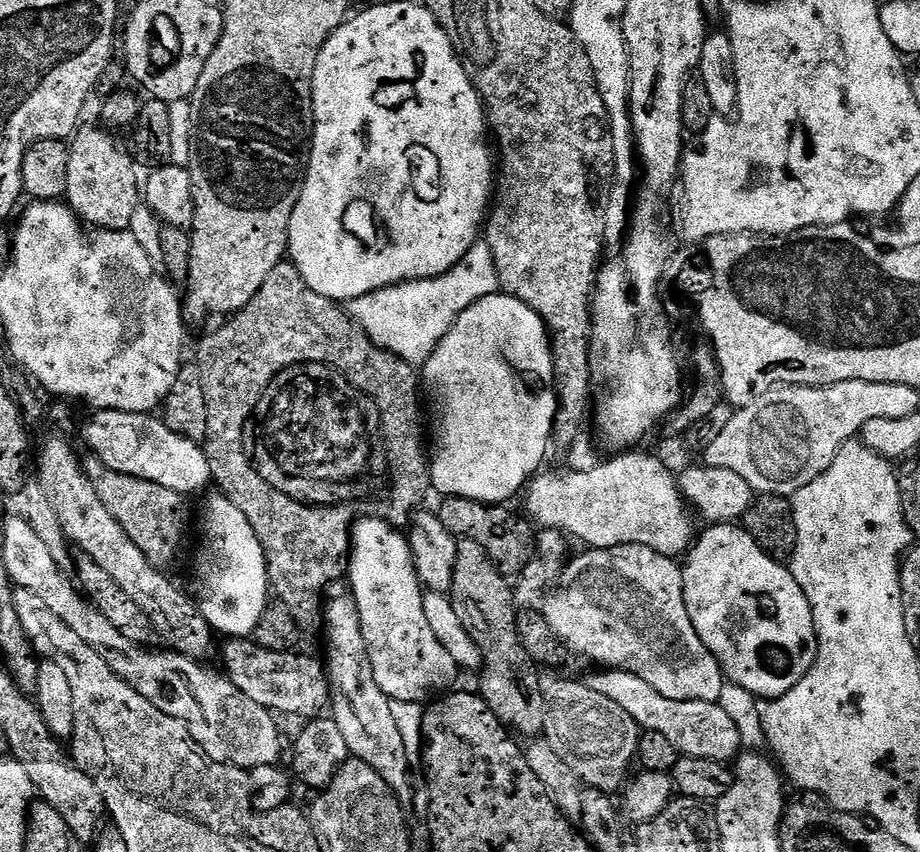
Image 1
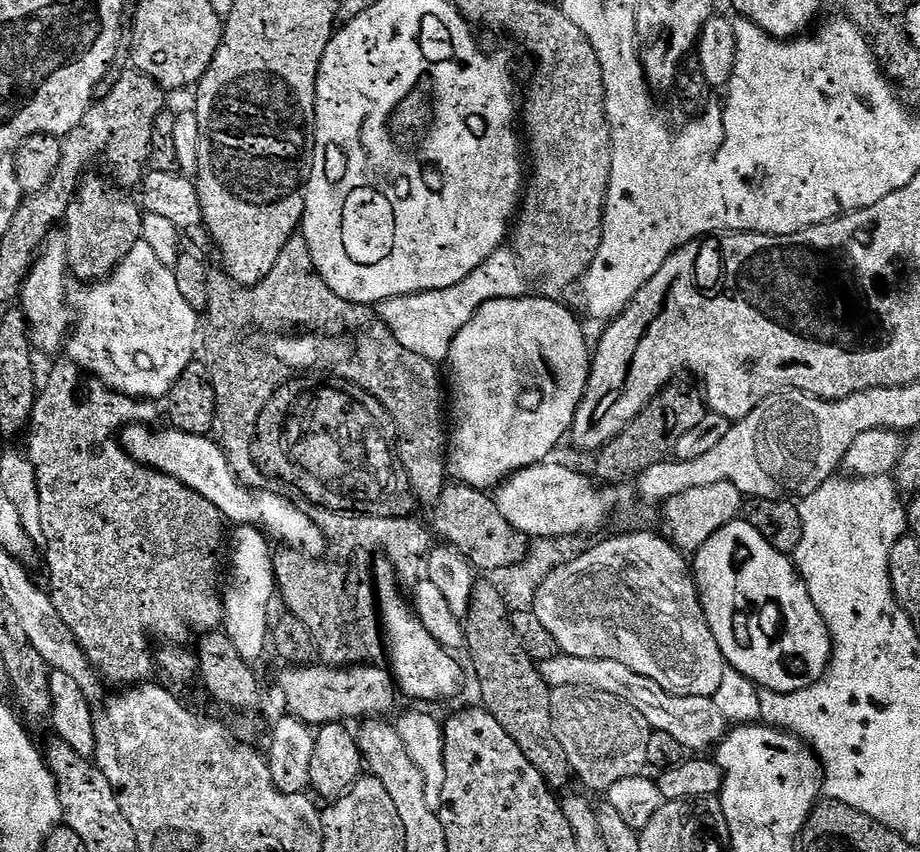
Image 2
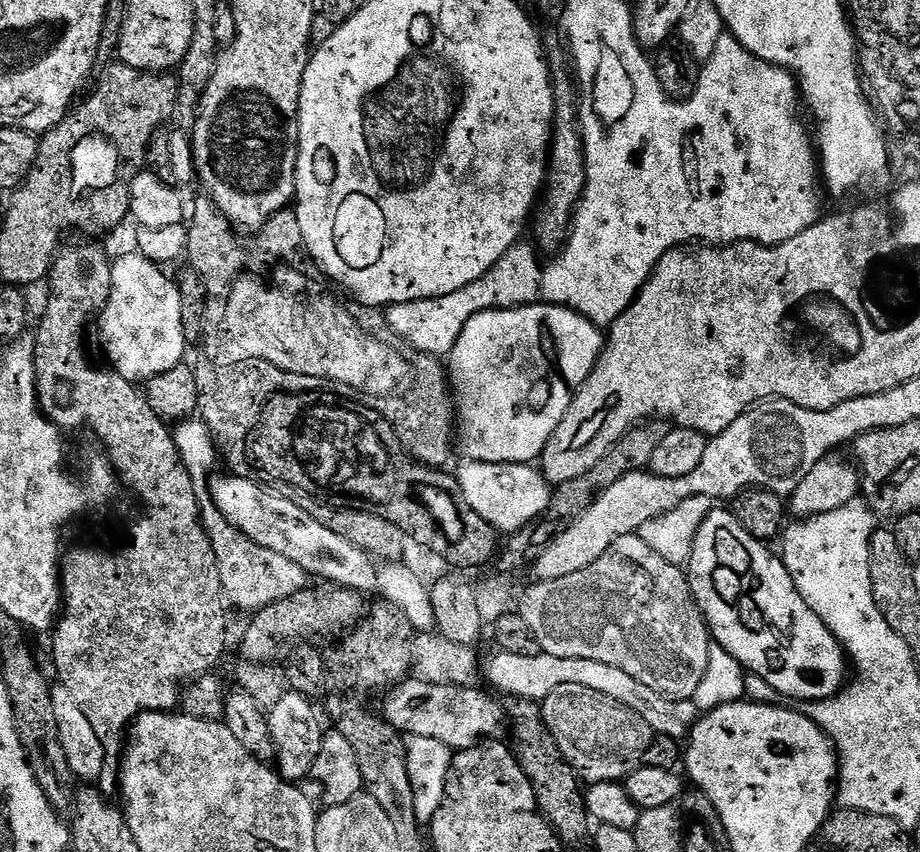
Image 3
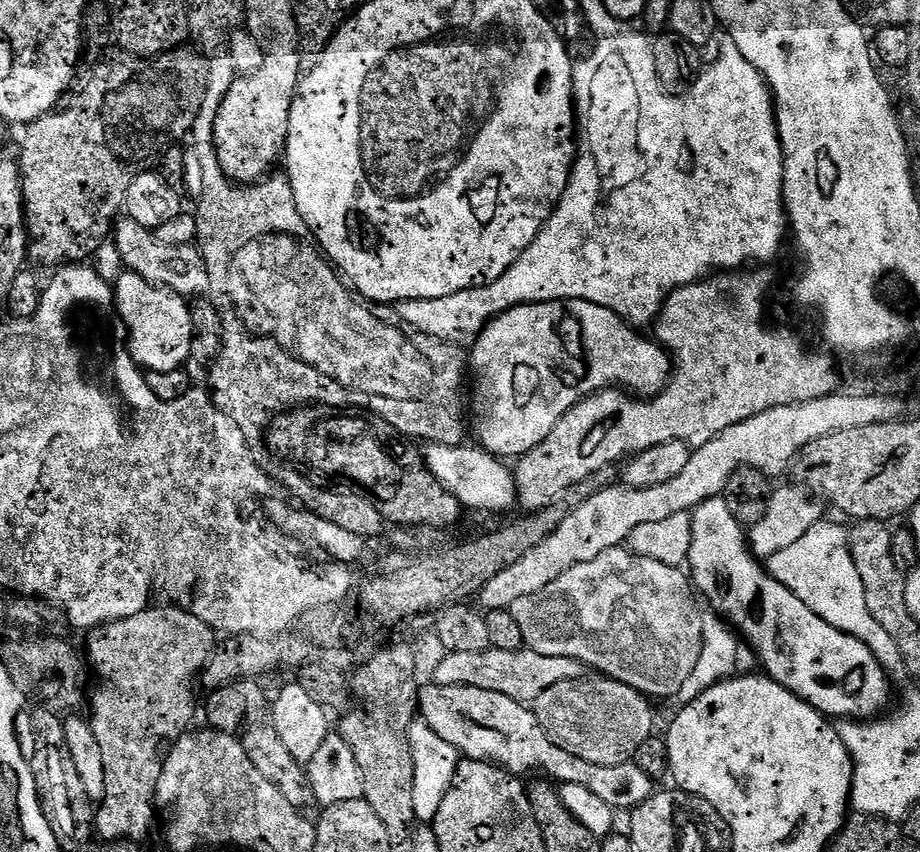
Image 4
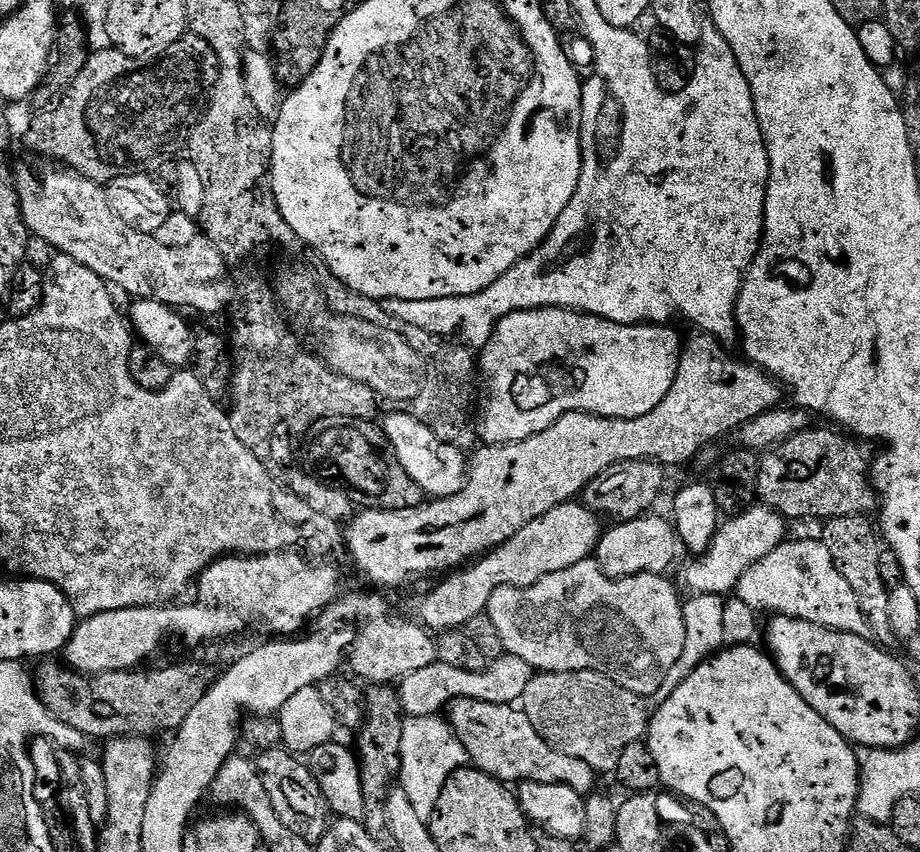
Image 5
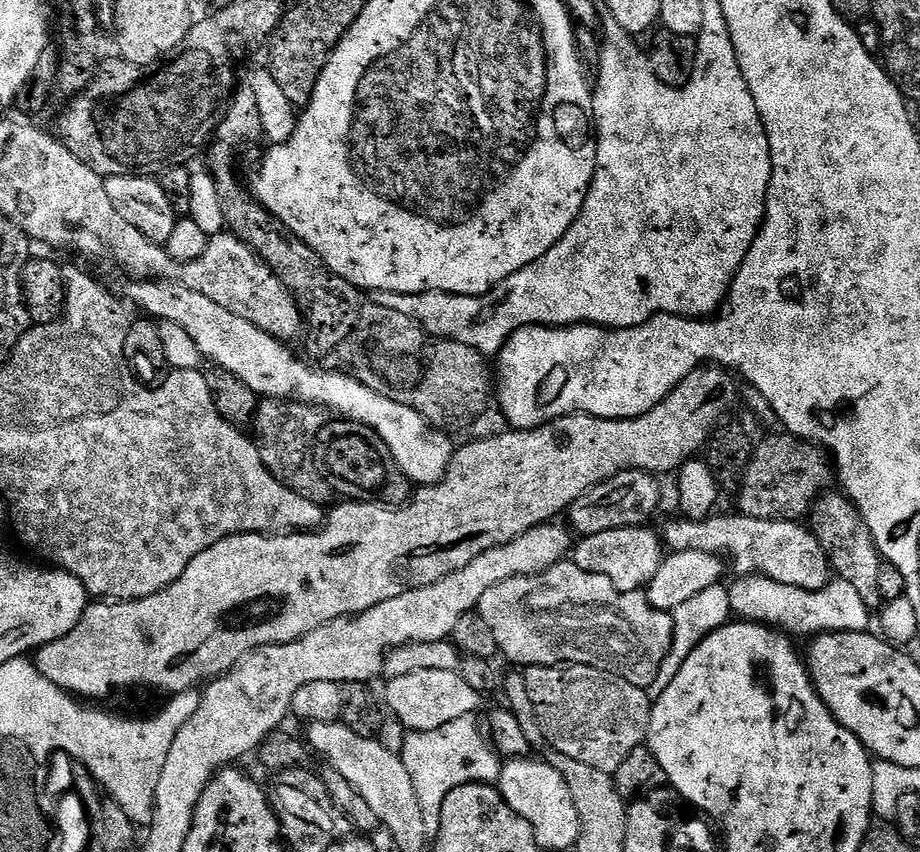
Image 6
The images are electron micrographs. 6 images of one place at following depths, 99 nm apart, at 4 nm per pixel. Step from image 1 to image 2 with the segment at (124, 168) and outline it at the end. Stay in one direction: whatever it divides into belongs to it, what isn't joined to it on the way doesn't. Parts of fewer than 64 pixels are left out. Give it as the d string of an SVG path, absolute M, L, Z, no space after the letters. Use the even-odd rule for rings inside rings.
M86 180L79 185L81 188L64 212L64 244L68 247L67 271L72 271L78 279L84 280L83 282L95 282L110 275L124 259L124 255L138 243L138 224L136 220L132 221L131 206L119 196L121 193L115 187L107 188L100 180Z

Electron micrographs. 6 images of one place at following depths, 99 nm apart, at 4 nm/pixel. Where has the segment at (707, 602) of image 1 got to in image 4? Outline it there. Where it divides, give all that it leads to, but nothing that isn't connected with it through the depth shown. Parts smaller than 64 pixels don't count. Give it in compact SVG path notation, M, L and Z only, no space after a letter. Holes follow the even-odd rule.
M723 498L704 500L692 512L692 541L690 542L690 554L688 555L687 567L690 569L690 579L695 591L699 593L703 599L704 596L708 599L710 606L708 608L711 609L713 613L716 613L716 615L726 620L744 640L745 638L748 639L749 646L756 651L757 658L764 663L763 671L771 680L778 682L782 686L786 686L786 690L790 690L798 698L802 698L806 701L810 707L823 712L824 715L829 718L837 718L836 716L840 716L839 718L847 718L850 720L871 720L889 711L888 703L892 700L892 688L888 685L890 676L889 673L885 672L883 666L880 665L878 658L870 650L870 646L866 646L858 638L854 638L850 634L846 634L842 630L830 626L830 622L818 618L818 614L814 614L814 610L810 610L810 606L806 606L806 602L802 602L802 598L798 598L790 590L786 590L786 586L782 586L782 582L778 582L769 574L767 567L753 555L749 547L749 537L746 535L745 529L734 518L734 514L730 514L730 506L726 506L726 502Z

